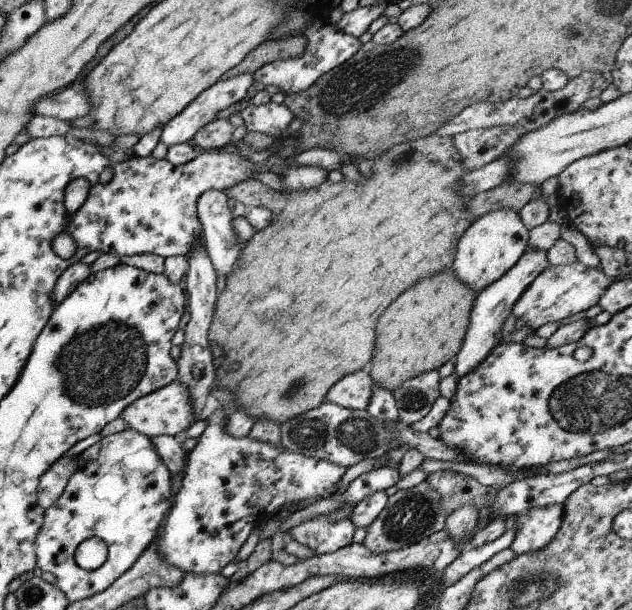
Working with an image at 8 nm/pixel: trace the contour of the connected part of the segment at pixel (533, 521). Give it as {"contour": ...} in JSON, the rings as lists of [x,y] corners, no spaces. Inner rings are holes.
{"contour":[[[563,504],[531,509],[528,514],[518,514],[514,543],[510,546],[516,556],[537,552],[545,548],[558,533],[563,520]]]}

